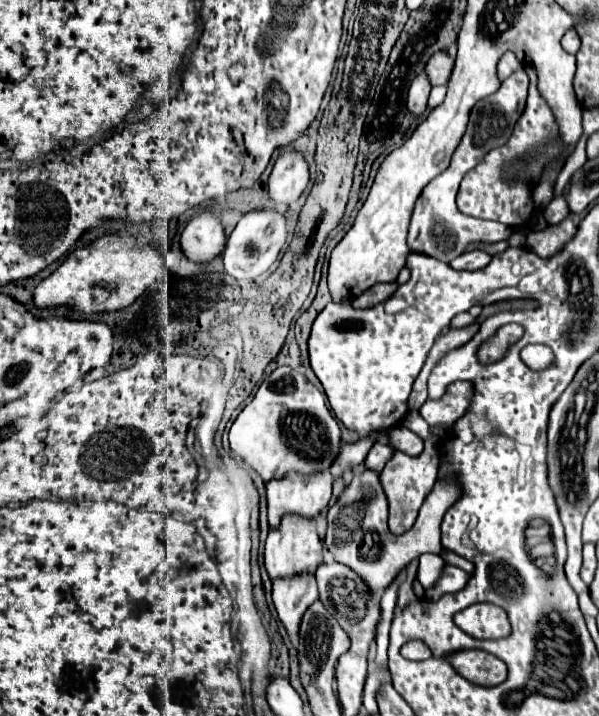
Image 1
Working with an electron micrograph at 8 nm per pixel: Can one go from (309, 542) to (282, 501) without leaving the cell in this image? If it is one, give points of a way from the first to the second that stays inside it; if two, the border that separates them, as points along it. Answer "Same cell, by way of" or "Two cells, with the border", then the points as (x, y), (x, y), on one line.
Two cells, with the border (270, 527), (278, 527), (280, 520), (285, 515), (288, 514), (297, 514), (302, 515), (306, 518), (314, 518)

